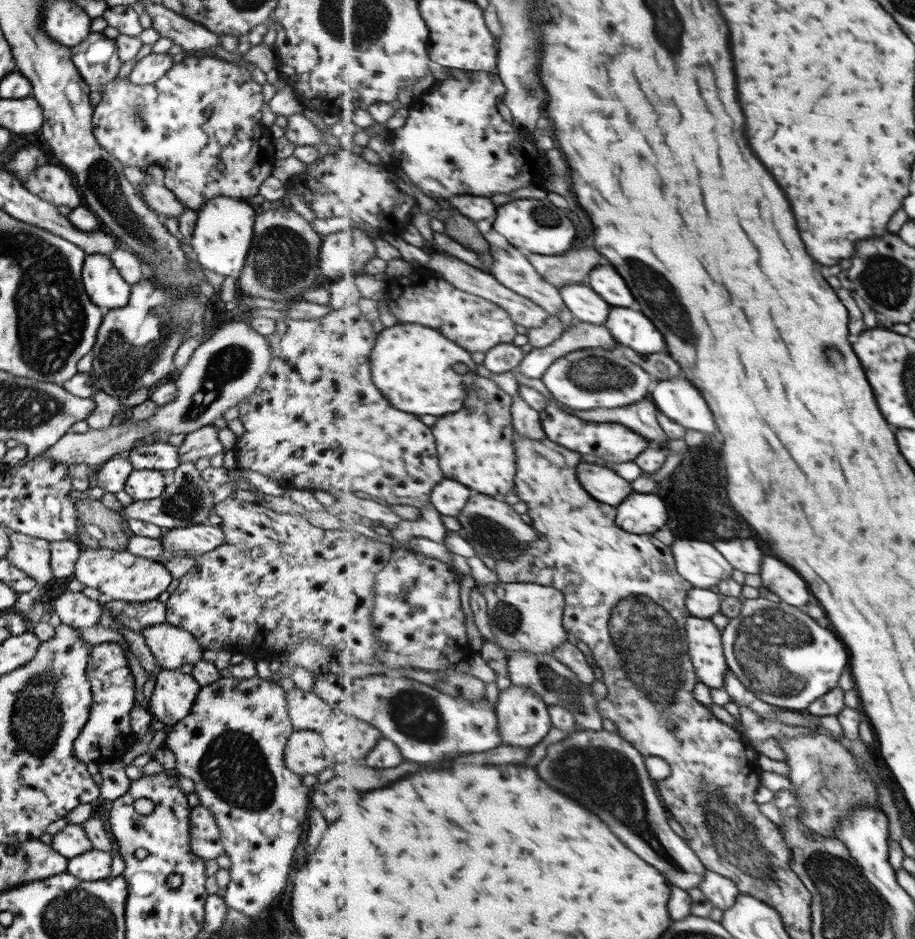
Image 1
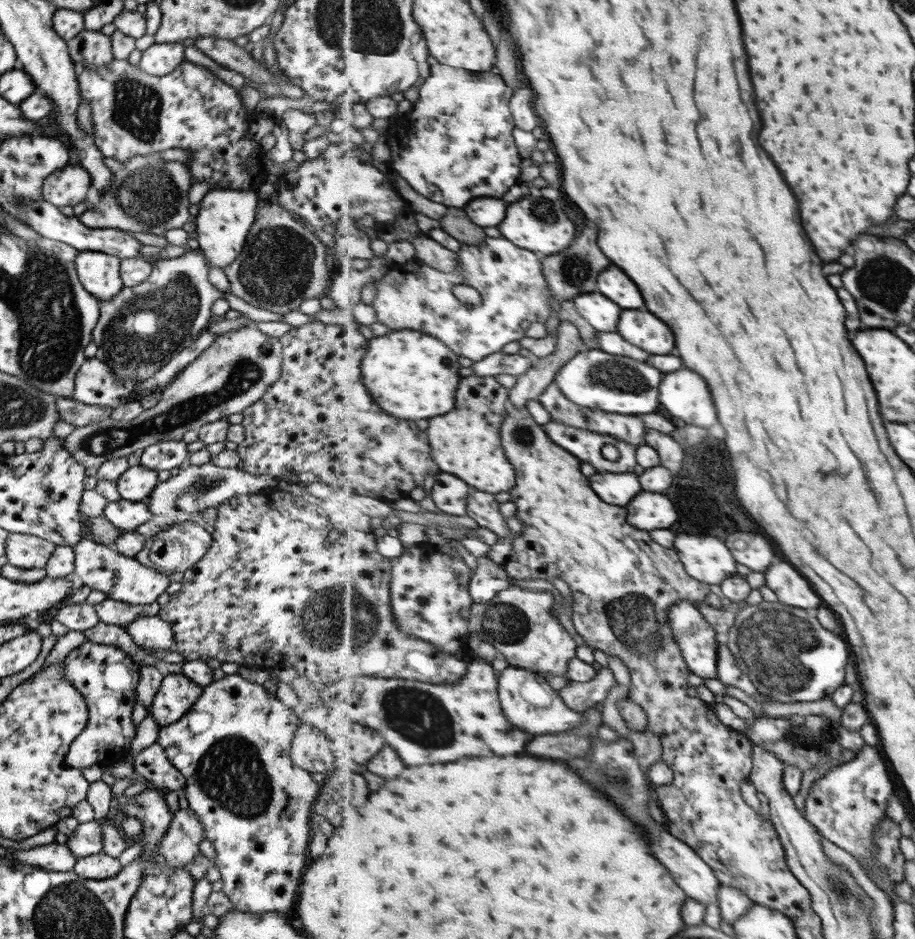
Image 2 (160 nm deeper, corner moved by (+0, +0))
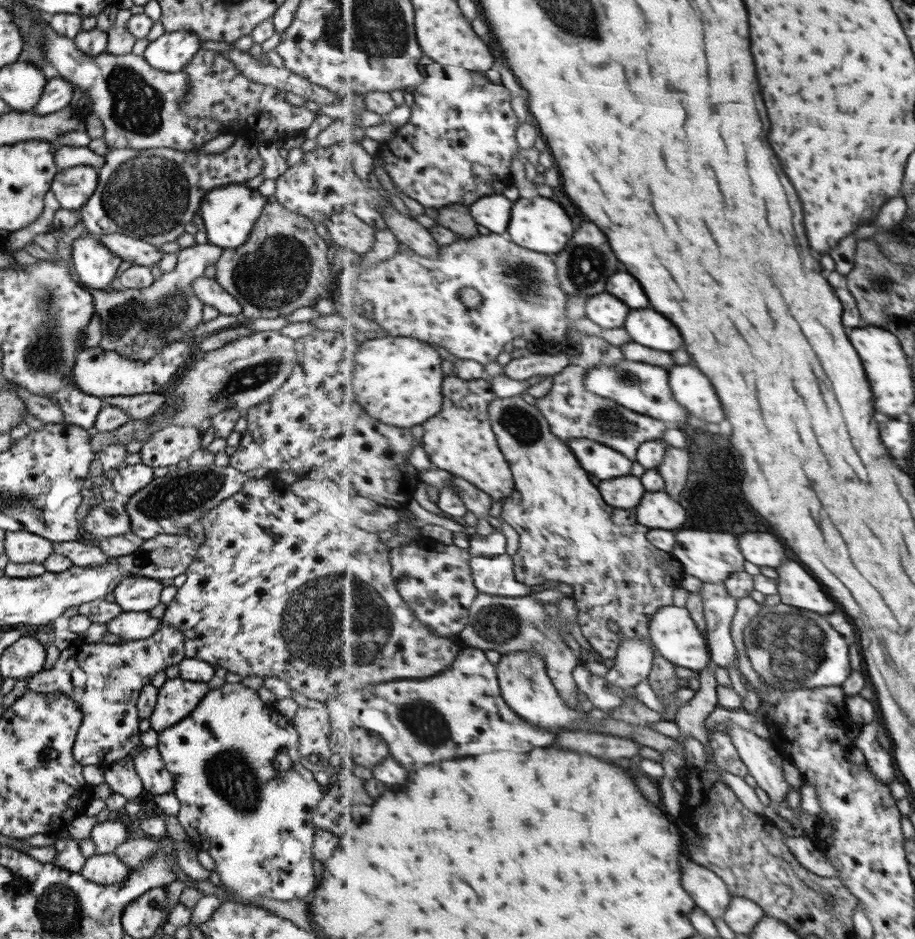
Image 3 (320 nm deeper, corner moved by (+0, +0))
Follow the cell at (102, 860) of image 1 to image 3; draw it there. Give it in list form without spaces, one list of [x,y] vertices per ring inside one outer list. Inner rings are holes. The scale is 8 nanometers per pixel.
[[[113,853],[91,855],[85,859],[80,870],[83,878],[101,886],[123,882],[129,873],[130,868],[125,866]]]

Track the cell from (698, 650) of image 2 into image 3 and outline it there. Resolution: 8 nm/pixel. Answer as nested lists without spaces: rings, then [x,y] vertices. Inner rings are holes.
[[[673,605],[660,609],[650,622],[650,635],[658,650],[676,665],[699,672],[709,668],[711,660],[713,661],[708,639],[705,639],[705,636],[699,632],[687,608],[677,608]]]

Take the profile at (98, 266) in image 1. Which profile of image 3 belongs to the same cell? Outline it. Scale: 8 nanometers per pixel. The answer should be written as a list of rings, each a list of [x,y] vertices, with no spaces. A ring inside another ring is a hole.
[[[93,234],[75,238],[70,256],[75,273],[87,289],[103,290],[121,264],[121,258],[103,246],[98,236]]]

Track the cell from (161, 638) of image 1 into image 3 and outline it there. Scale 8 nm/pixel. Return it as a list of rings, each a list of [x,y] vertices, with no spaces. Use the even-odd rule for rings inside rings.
[[[123,611],[115,619],[105,624],[111,634],[119,636],[123,641],[139,640],[150,637],[161,624],[159,620],[151,618],[148,612]]]

